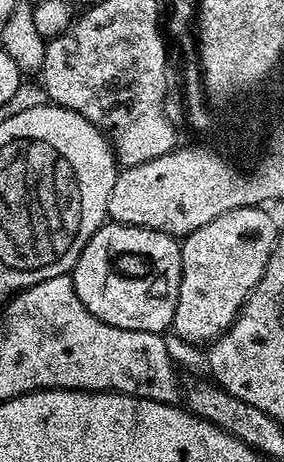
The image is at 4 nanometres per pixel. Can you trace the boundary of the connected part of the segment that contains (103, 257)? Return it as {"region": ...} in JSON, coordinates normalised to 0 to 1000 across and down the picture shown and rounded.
{"region":[[[377,481],[320,509],[246,600],[299,671],[356,697],[440,714],[574,723],[616,699],[637,528],[620,513],[553,498]]]}

